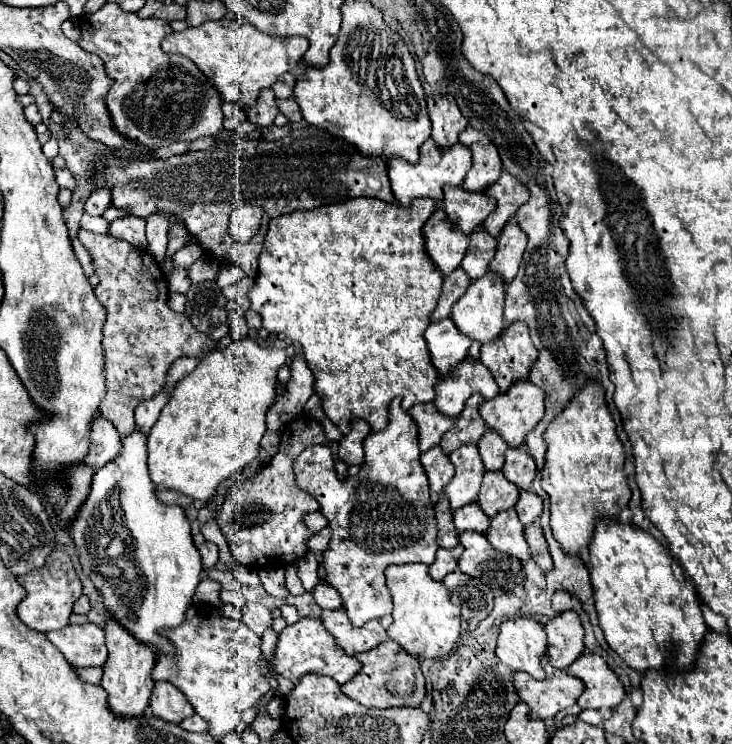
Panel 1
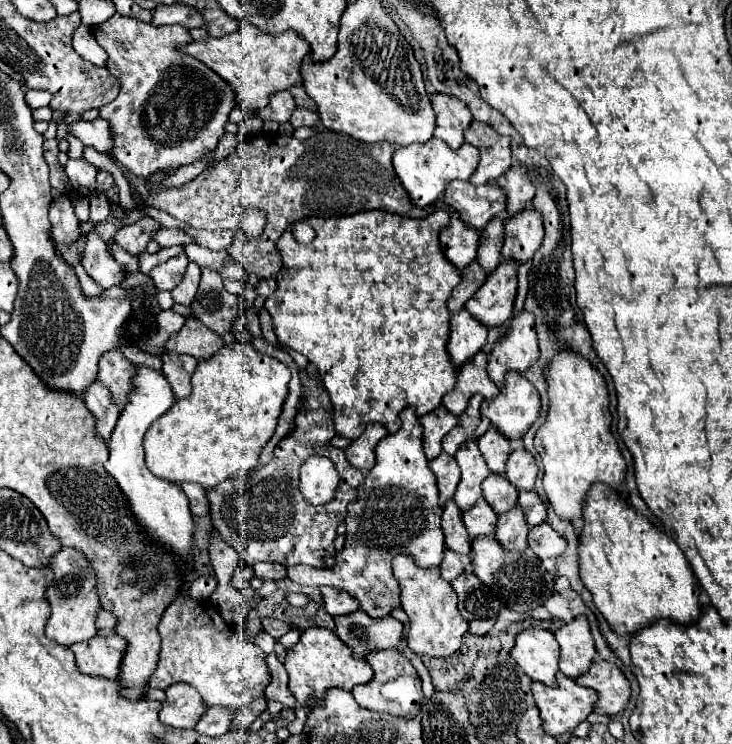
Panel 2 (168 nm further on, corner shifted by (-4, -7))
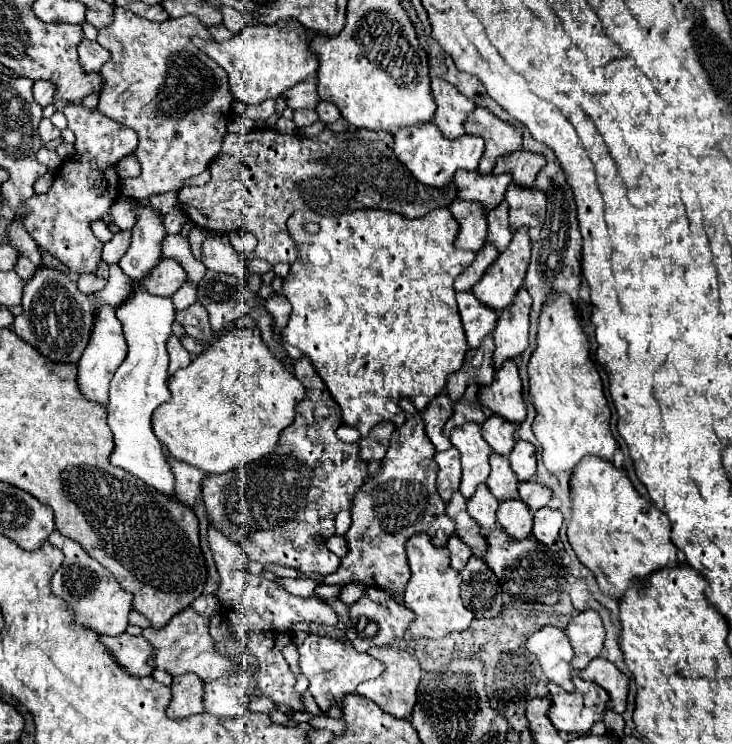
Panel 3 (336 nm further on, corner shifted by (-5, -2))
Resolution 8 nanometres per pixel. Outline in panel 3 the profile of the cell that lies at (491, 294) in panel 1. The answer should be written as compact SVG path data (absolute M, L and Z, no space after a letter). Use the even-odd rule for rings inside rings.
M520 228L514 232L510 246L500 252L496 262L486 270L482 280L472 288L472 292L484 300L486 306L500 312L512 304L518 288L524 282L528 264L530 264L530 236L528 228Z

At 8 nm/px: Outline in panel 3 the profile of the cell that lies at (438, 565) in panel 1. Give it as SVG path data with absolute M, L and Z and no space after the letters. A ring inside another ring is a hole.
M452 534L452 536L450 536L450 540L448 540L446 548L450 550L452 568L454 568L454 570L462 570L462 568L466 566L468 558L472 556L472 550L470 550L470 548L460 540L460 536L456 536L456 534Z

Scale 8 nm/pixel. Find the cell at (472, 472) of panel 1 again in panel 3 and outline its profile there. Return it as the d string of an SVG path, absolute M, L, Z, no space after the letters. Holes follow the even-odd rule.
M462 424L450 432L450 442L462 456L462 484L460 492L470 498L478 484L486 482L490 474L488 458L492 454L490 444L482 438L480 424Z

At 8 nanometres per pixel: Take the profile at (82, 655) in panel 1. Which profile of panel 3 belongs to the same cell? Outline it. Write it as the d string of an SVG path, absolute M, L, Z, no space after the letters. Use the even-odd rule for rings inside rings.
M102 636L102 644L110 648L112 656L134 676L150 676L154 666L150 664L150 658L154 654L154 648L150 648L148 640L144 636Z

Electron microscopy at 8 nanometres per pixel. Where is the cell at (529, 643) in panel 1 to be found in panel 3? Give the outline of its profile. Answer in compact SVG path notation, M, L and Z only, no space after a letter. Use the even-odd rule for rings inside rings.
M544 626L536 634L532 634L526 642L526 648L538 656L546 678L566 690L574 690L572 678L578 674L572 666L574 650L564 634L564 630L554 626Z

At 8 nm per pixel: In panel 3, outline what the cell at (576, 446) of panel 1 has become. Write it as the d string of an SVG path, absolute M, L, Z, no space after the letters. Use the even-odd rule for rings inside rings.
M566 294L550 296L538 318L536 350L528 364L530 396L536 408L534 434L542 444L544 466L554 476L570 476L584 454L612 460L616 440L610 432L610 408L600 374L590 360L588 338L582 330L578 310Z

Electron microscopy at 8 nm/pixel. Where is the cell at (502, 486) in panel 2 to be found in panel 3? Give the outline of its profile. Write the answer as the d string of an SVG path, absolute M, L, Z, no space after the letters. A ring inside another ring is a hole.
M492 454L490 456L490 466L492 466L492 472L486 480L490 492L500 500L510 500L510 498L518 498L518 492L516 492L516 486L518 486L518 478L514 476L512 468L510 468L510 462L508 458L504 456L498 456L498 454Z

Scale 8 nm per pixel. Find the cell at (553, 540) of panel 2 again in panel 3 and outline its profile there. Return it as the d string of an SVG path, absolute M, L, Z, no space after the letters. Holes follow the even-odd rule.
M540 508L534 512L534 538L546 546L552 546L558 540L558 532L562 526L562 512L552 508Z

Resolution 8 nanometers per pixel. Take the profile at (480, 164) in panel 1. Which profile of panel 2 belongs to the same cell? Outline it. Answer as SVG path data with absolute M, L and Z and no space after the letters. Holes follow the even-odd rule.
M473 121L465 131L465 141L475 145L481 151L481 161L477 171L471 175L469 183L485 185L499 179L513 163L509 137L499 135L497 131L489 129L489 125Z

